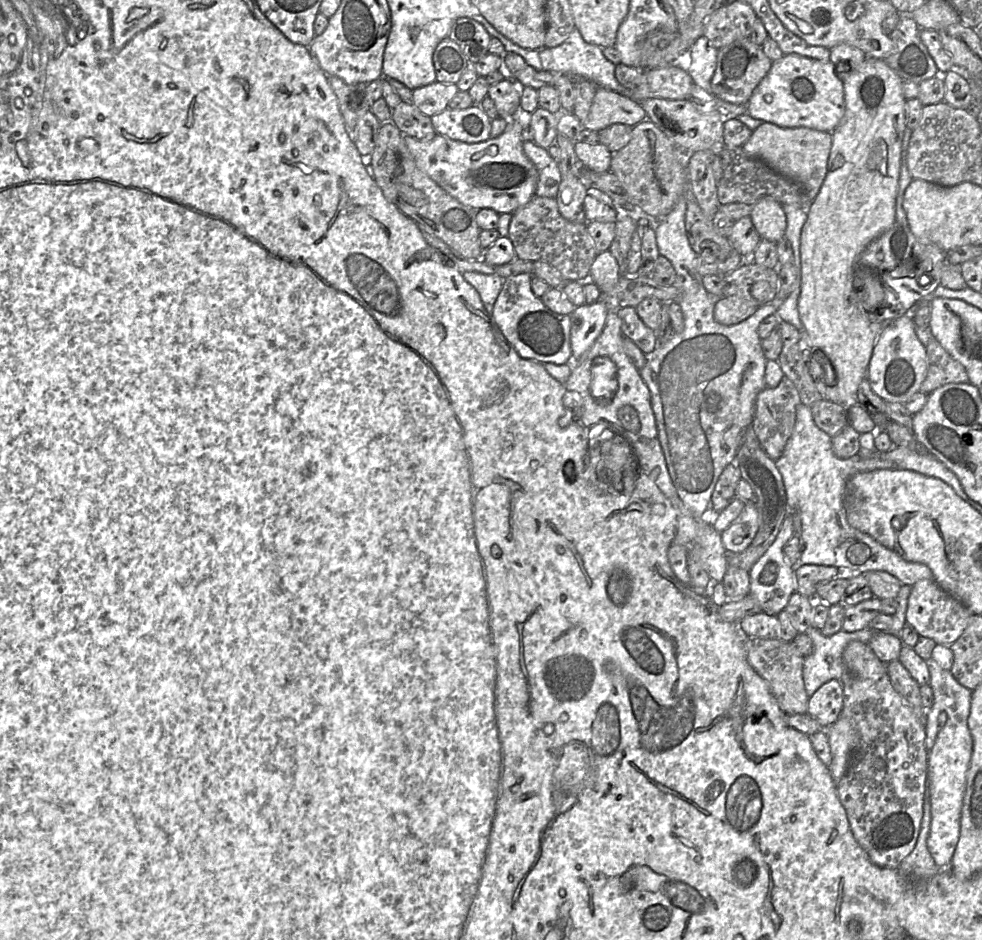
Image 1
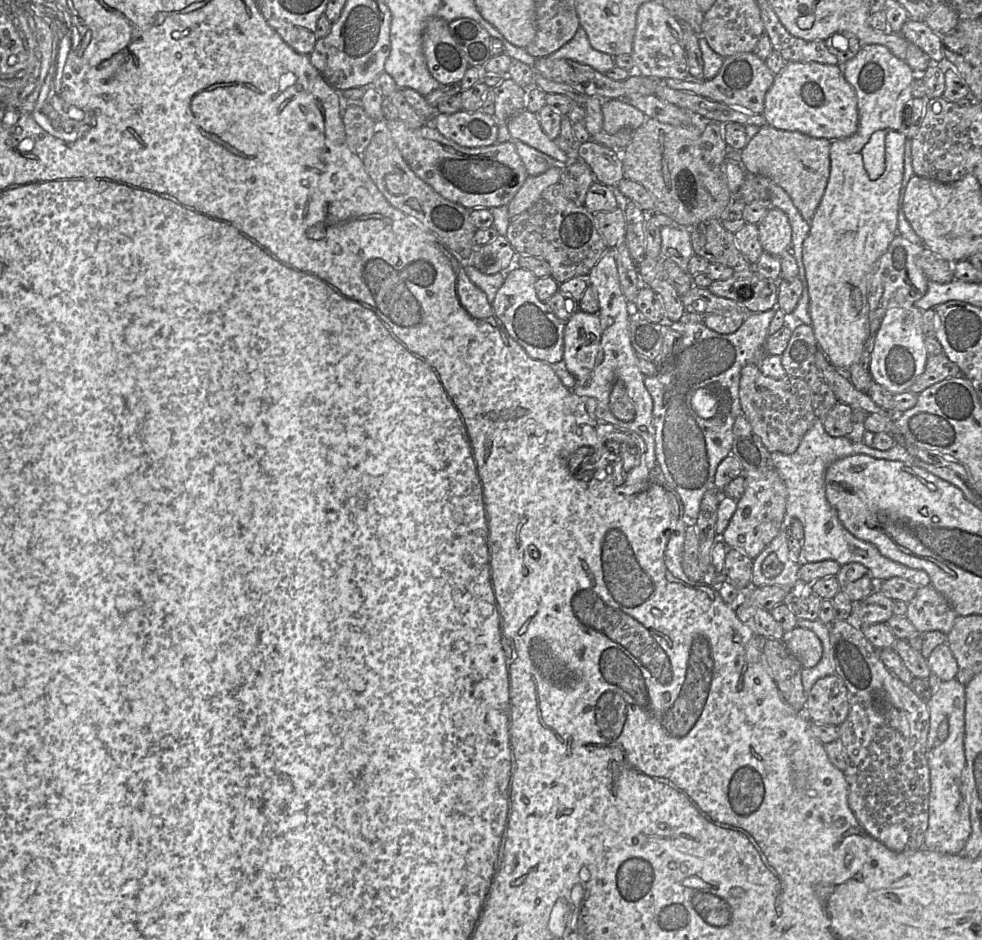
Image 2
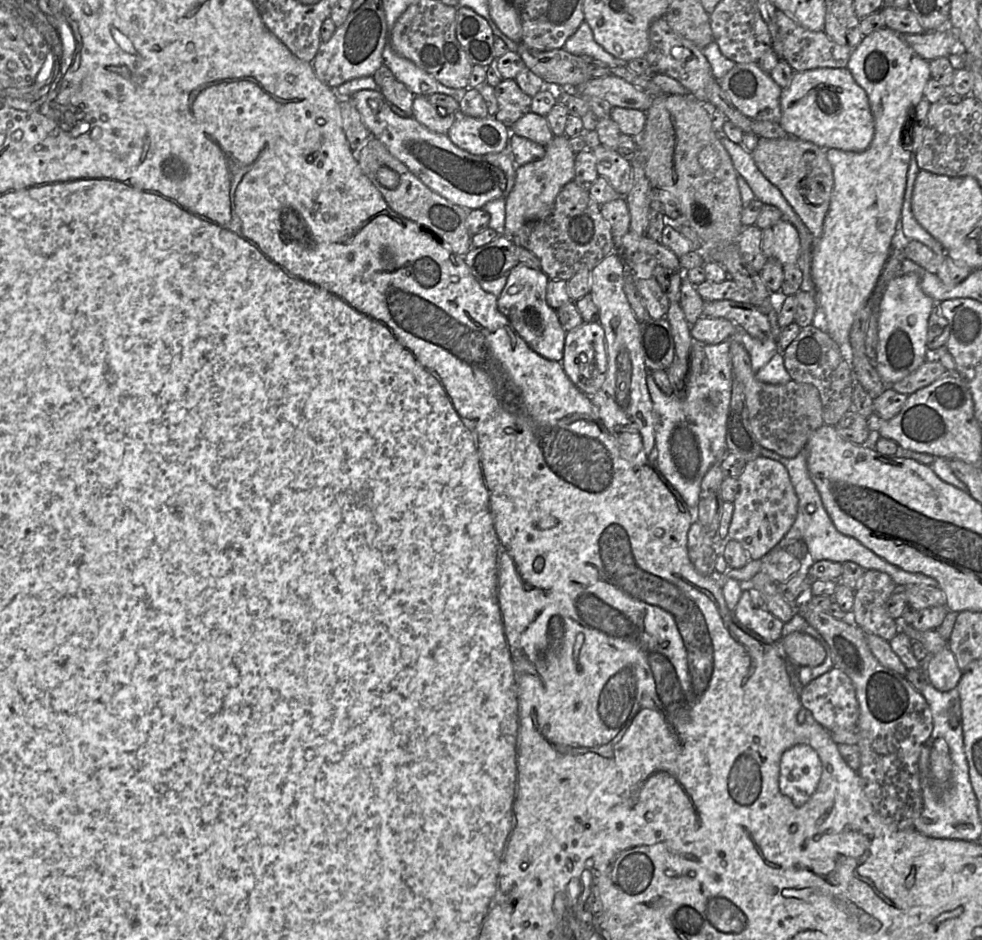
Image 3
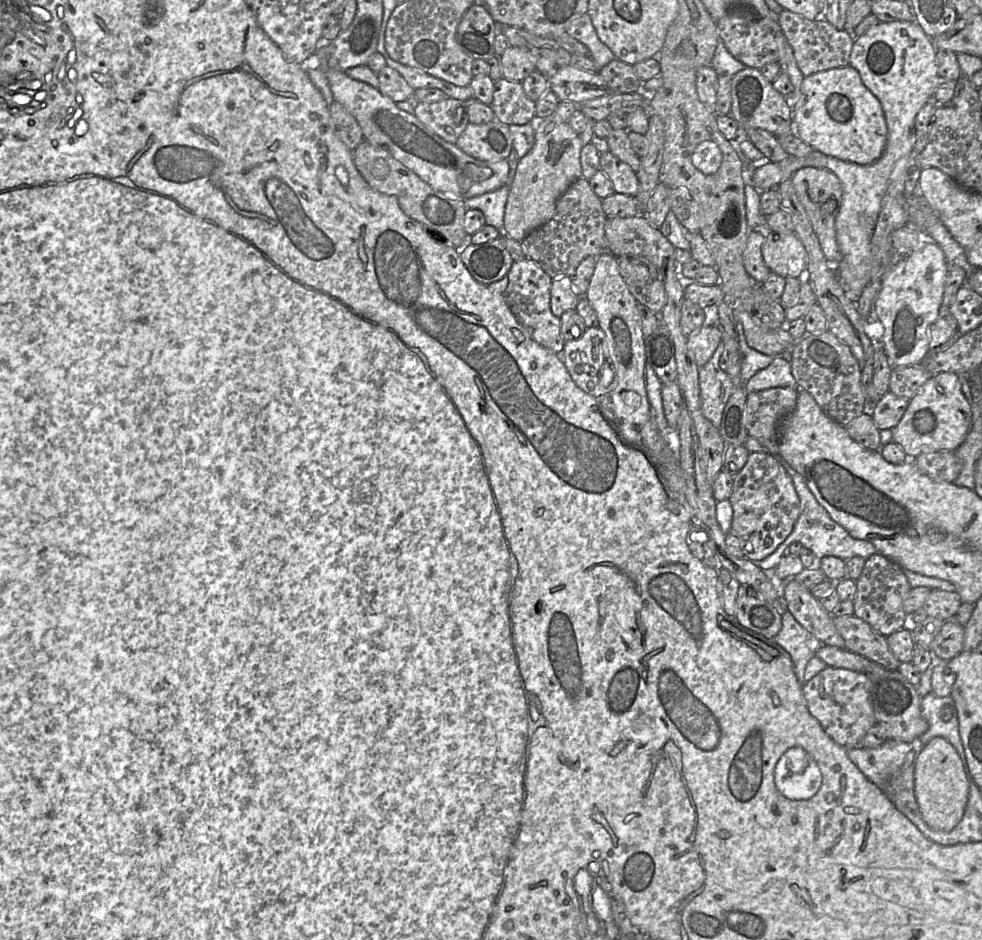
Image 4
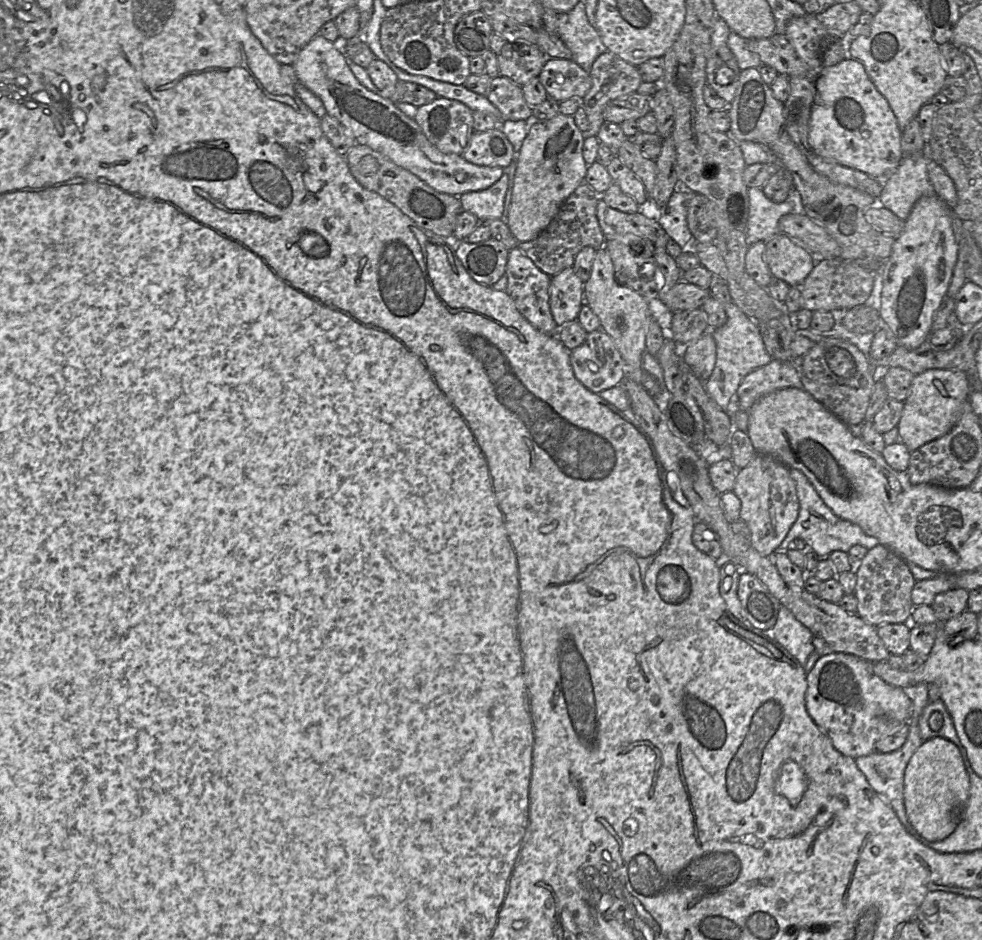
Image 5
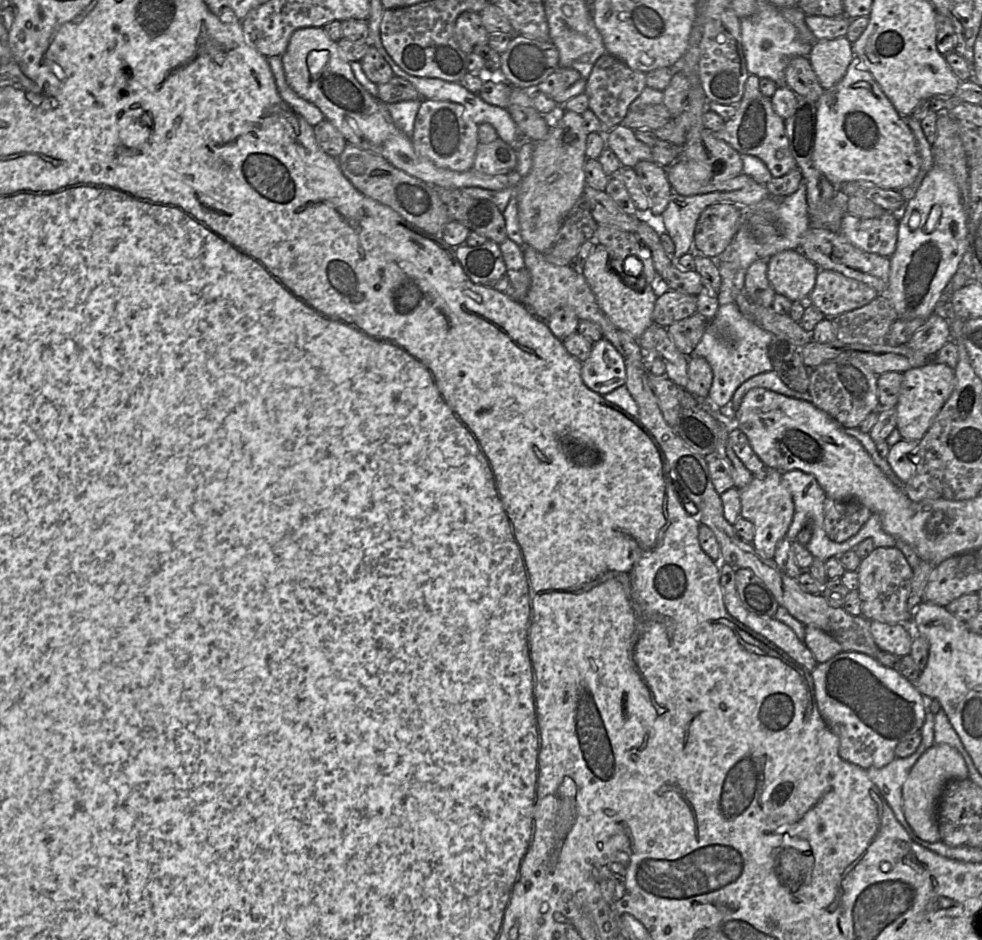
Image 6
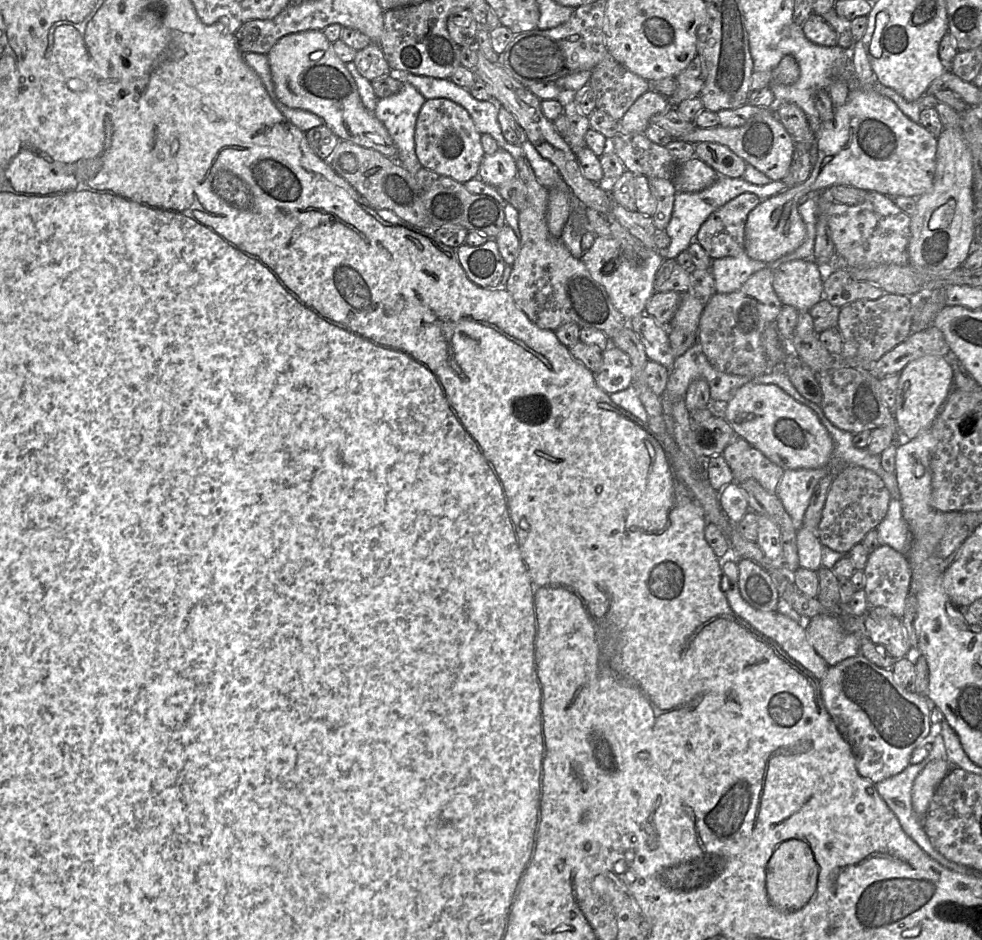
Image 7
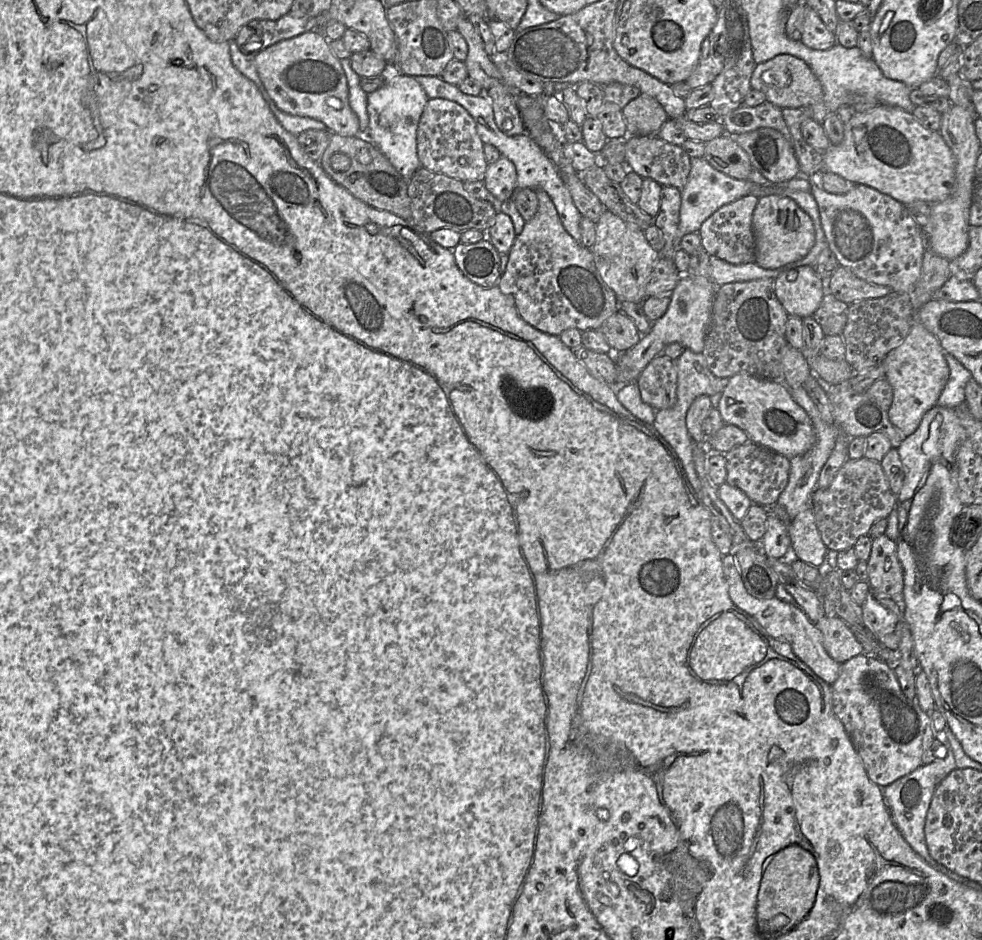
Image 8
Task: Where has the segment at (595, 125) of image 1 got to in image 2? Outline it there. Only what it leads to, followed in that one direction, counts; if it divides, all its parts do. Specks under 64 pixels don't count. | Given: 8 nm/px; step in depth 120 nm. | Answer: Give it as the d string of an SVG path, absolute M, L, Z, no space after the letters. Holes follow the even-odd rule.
M603 100L603 131L615 134L622 129L637 130L648 118L642 111L622 100Z

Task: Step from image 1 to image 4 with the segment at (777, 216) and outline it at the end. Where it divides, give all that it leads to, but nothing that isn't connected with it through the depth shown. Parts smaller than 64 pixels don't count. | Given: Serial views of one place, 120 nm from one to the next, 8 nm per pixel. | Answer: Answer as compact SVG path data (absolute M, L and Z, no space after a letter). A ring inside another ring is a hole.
M767 230L762 245L764 262L771 272L783 278L803 278L807 268L807 253L797 235Z

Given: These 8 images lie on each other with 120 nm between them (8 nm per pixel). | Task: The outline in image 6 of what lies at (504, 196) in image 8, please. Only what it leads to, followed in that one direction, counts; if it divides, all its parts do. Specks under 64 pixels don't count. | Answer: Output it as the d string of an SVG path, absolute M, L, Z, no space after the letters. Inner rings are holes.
M498 137L488 144L479 143L472 168L488 175L508 174L516 170L517 159L516 150Z

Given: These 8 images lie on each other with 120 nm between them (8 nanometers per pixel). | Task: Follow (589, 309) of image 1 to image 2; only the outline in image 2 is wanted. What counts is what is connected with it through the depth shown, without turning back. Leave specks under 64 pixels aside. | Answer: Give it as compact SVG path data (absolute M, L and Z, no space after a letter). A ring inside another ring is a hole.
M578 310L565 322L562 361L575 379L590 376L598 365L601 322L597 314Z

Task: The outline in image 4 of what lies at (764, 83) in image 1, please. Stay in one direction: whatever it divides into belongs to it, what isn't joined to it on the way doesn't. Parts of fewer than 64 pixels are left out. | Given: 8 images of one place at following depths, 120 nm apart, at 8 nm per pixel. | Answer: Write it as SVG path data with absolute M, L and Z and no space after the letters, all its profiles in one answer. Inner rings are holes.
M850 64L805 76L801 85L800 98L792 110L793 132L815 151L843 161L859 165L870 165L884 152L888 128L879 99L865 86L859 72Z

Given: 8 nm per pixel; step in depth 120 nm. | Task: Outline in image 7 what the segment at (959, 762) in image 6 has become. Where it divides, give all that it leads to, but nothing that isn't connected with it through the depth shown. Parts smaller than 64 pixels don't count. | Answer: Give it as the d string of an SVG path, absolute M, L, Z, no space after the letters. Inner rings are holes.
M936 759L930 761L915 778L912 805L920 818L925 816L938 786L951 768L952 765L947 759Z

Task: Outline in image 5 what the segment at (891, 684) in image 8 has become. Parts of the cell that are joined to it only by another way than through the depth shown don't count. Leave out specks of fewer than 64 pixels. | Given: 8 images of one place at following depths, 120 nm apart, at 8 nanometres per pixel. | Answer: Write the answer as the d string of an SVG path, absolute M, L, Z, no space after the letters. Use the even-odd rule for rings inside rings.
M831 652L821 656L807 674L806 710L814 723L830 738L832 745L843 755L858 758L878 752L876 742L890 732L907 725L912 712L910 692L893 686L878 677L871 662L855 655Z

